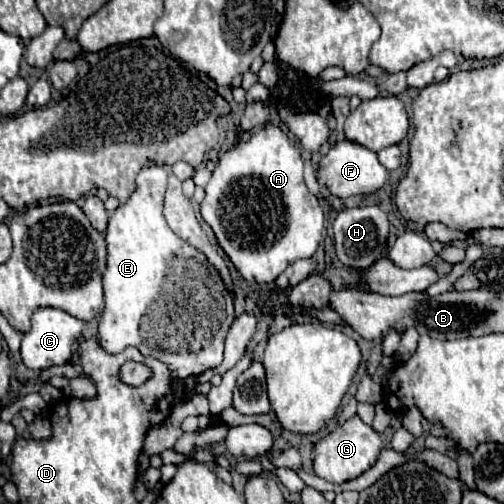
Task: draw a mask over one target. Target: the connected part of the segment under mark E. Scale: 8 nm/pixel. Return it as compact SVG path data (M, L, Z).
M152 165L138 173L136 191L108 219L106 229L106 271L104 271L104 311L98 325L100 345L108 353L118 353L128 345L138 347L144 355L162 357L178 375L208 371L224 359L224 337L234 321L234 297L224 285L218 269L202 251L180 239L164 219L164 193L168 187L170 167Z

